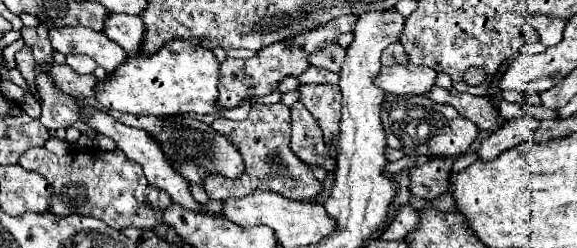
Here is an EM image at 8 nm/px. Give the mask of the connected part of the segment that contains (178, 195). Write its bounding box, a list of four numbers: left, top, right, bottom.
[82,104,222,218]

